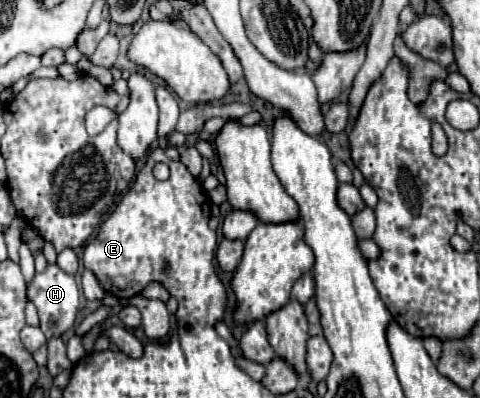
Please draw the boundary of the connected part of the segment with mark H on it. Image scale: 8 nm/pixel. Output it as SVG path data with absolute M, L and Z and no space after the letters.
M48 263L48 267L42 273L34 275L34 279L28 283L28 299L38 309L40 329L46 335L46 339L58 337L74 325L76 311L78 311L78 297L80 297L80 293L78 293L78 283L76 283L74 275L62 271L56 263Z

